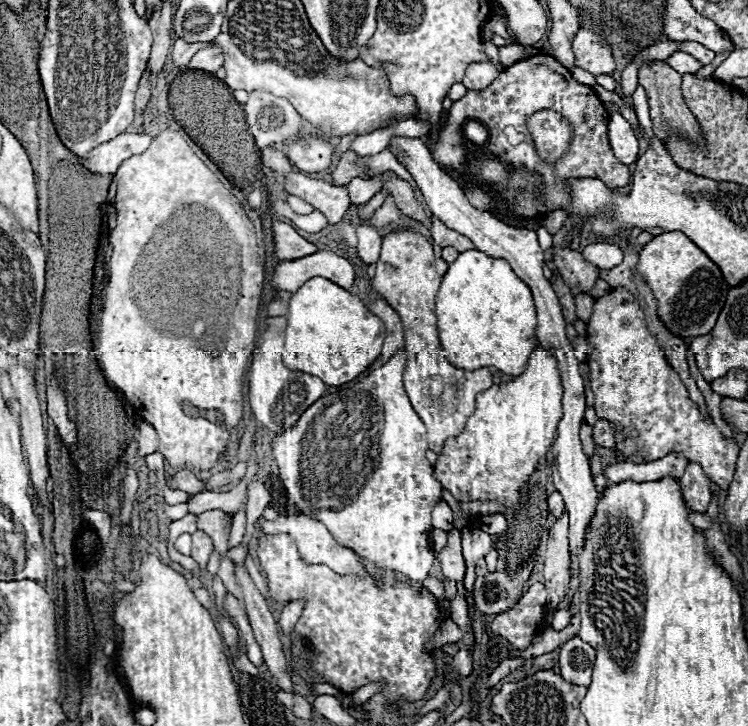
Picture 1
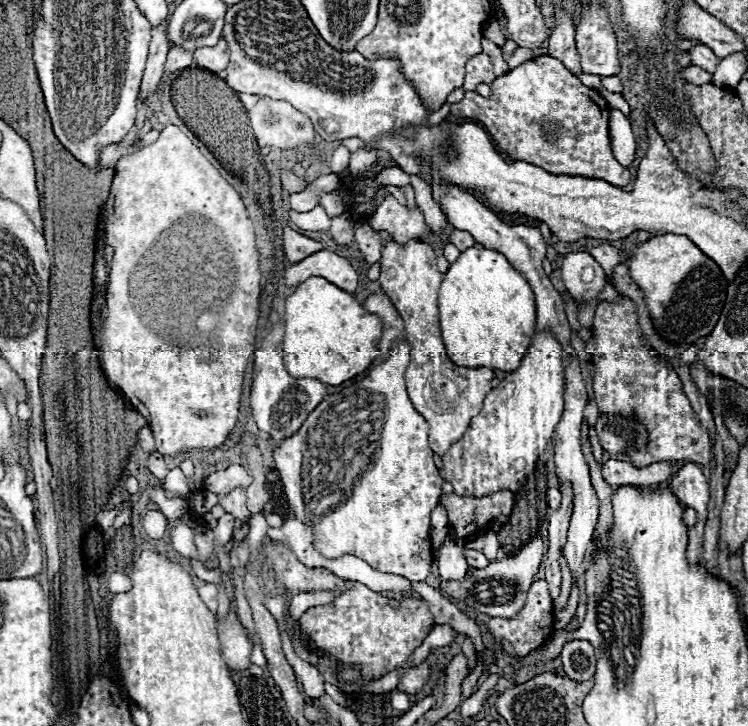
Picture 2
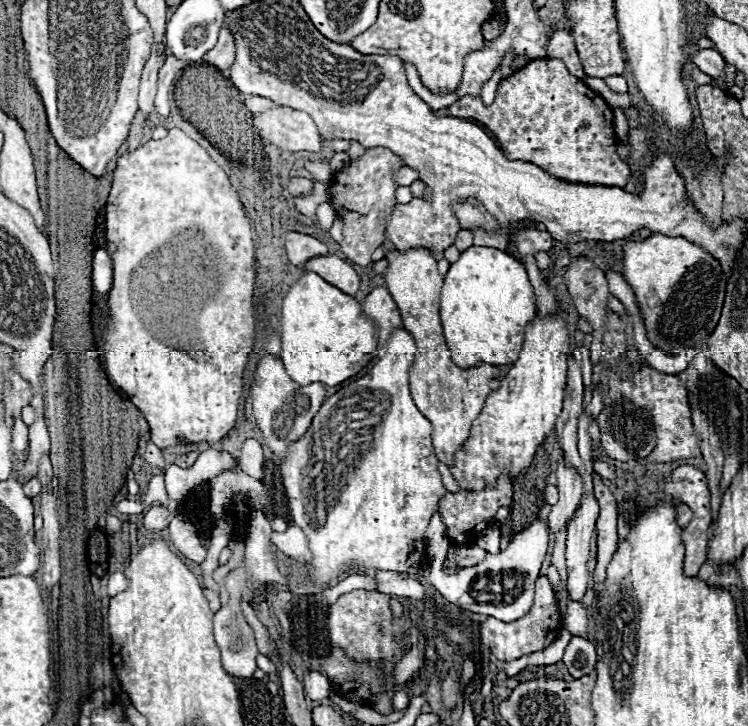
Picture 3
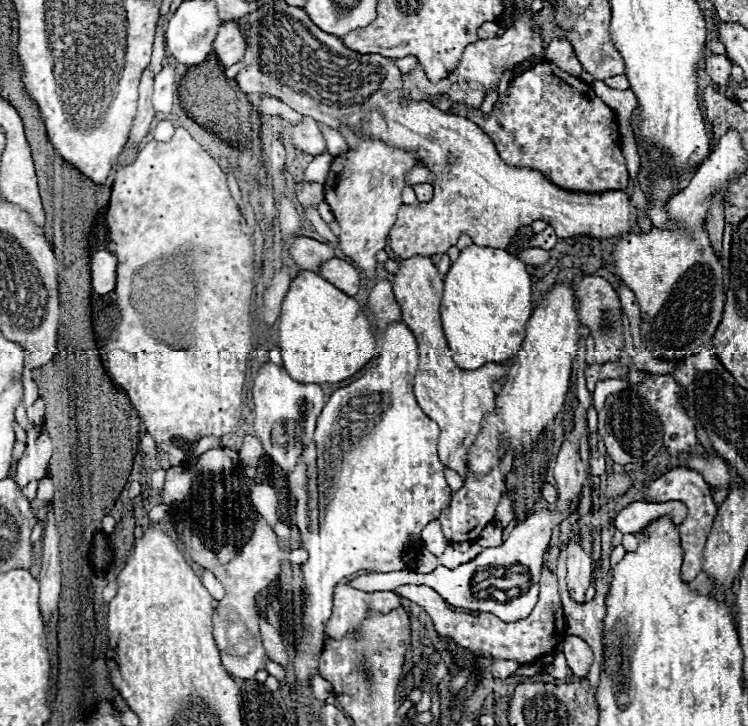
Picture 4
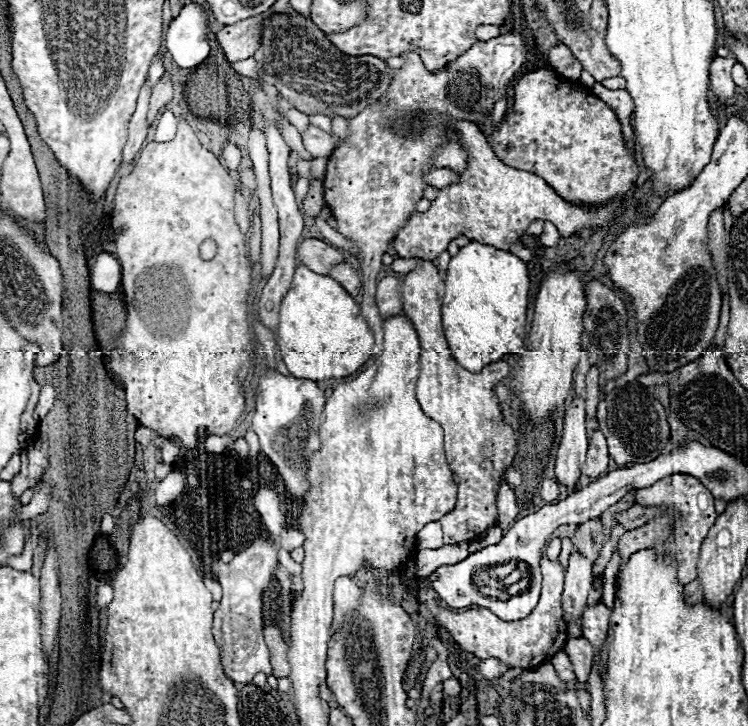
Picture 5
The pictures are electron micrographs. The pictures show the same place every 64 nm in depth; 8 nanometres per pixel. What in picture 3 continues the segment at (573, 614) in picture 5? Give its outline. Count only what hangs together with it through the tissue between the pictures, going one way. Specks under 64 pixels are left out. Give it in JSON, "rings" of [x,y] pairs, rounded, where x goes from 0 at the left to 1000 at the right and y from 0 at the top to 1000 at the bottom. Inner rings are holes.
{"rings":[[[778,683],[770,702],[770,716],[759,725],[757,744],[757,780],[759,780],[759,815],[765,826],[778,826],[789,804],[786,791],[786,749],[799,713],[799,691],[794,683]]]}

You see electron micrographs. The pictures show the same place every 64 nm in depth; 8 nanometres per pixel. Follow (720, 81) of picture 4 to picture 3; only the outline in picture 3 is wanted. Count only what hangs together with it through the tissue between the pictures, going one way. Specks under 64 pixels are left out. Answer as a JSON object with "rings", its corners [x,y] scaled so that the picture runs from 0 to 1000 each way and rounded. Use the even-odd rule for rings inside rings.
{"rings":[[[947,66],[947,69],[933,69],[933,72],[925,77],[925,83],[928,83],[928,88],[930,88],[941,102],[947,102],[947,105],[952,105],[952,107],[963,107],[965,99],[968,99],[968,94],[971,94],[968,80],[963,77],[957,69],[952,69],[952,66]]]}

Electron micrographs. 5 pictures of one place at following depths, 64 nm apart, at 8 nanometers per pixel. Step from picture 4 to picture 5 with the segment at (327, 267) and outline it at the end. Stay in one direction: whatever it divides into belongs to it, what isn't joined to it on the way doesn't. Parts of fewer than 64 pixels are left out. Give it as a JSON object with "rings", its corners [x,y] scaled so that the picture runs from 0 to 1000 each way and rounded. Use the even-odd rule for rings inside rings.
{"rings":[[[452,364],[452,366],[447,366],[447,369],[441,372],[441,380],[444,380],[447,386],[452,386],[452,388],[457,391],[457,397],[460,397],[468,408],[479,408],[484,388],[481,388],[479,375],[476,375],[468,364]]]}

